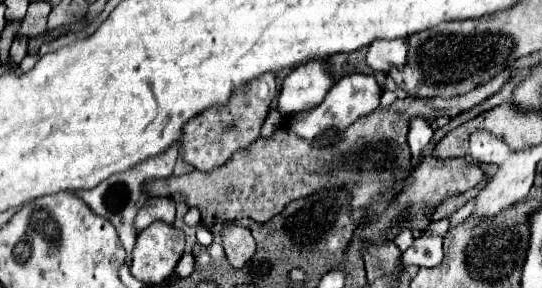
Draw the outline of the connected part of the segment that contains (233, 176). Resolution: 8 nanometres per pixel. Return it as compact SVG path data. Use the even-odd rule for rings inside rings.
M501 72L501 76L495 76L493 80L489 80L489 84L481 84L475 90L471 90L469 94L453 96L453 98L447 98L447 100L445 98L425 98L425 100L421 100L421 98L411 98L409 96L409 98L403 98L403 100L395 100L387 108L379 106L377 112L371 112L369 116L361 116L359 120L355 120L343 132L343 140L337 142L335 146L327 146L327 148L315 148L311 142L305 142L301 136L289 132L289 128L279 128L269 138L257 138L257 142L253 142L249 148L245 148L245 152L235 152L227 164L223 164L221 168L215 168L213 172L193 170L185 176L171 176L171 178L165 178L165 180L153 180L153 182L145 184L145 190L147 190L149 196L171 196L175 192L181 192L185 196L187 206L199 208L201 222L209 228L213 224L223 224L223 222L231 222L231 220L239 220L239 218L251 218L253 222L267 222L273 216L277 216L289 202L299 200L299 198L303 198L311 192L317 192L321 188L331 188L331 186L349 188L353 192L353 208L359 208L359 206L365 206L365 204L371 202L367 212L379 214L395 198L397 190L403 186L403 182L411 174L411 168L409 168L411 152L409 152L409 146L407 146L409 118L411 116L421 116L427 122L431 118L435 118L437 114L455 118L457 114L477 106L485 98L499 92L507 78L509 78L509 72Z

